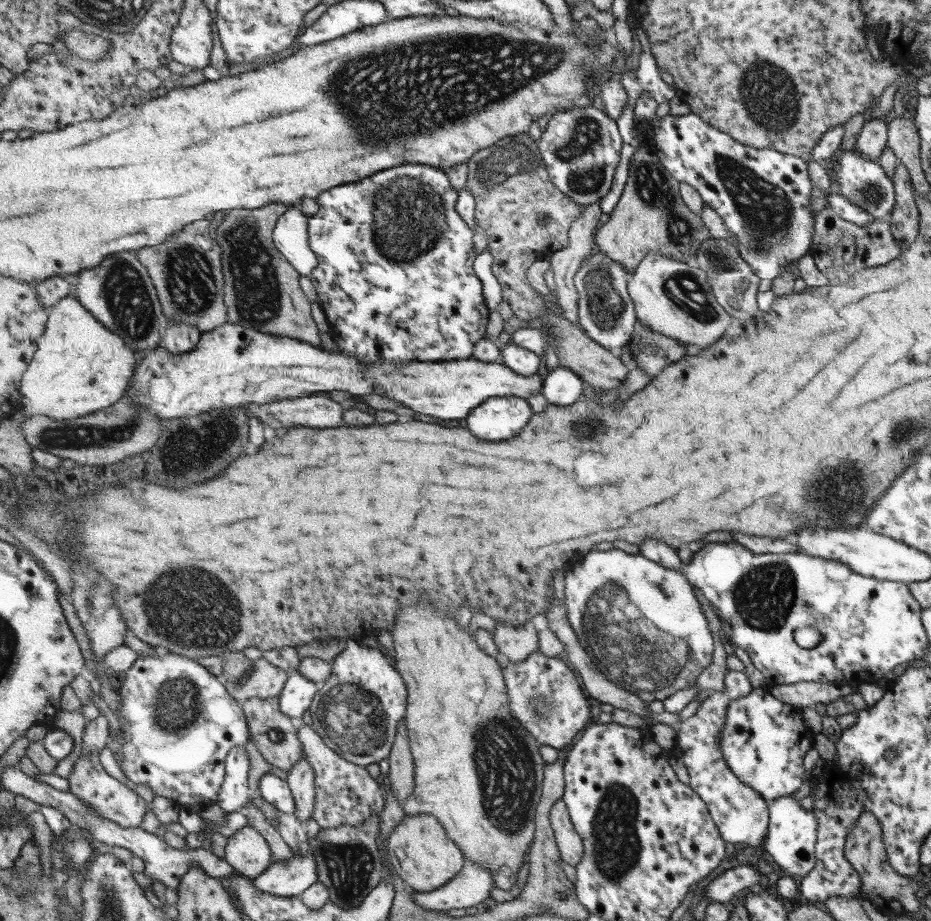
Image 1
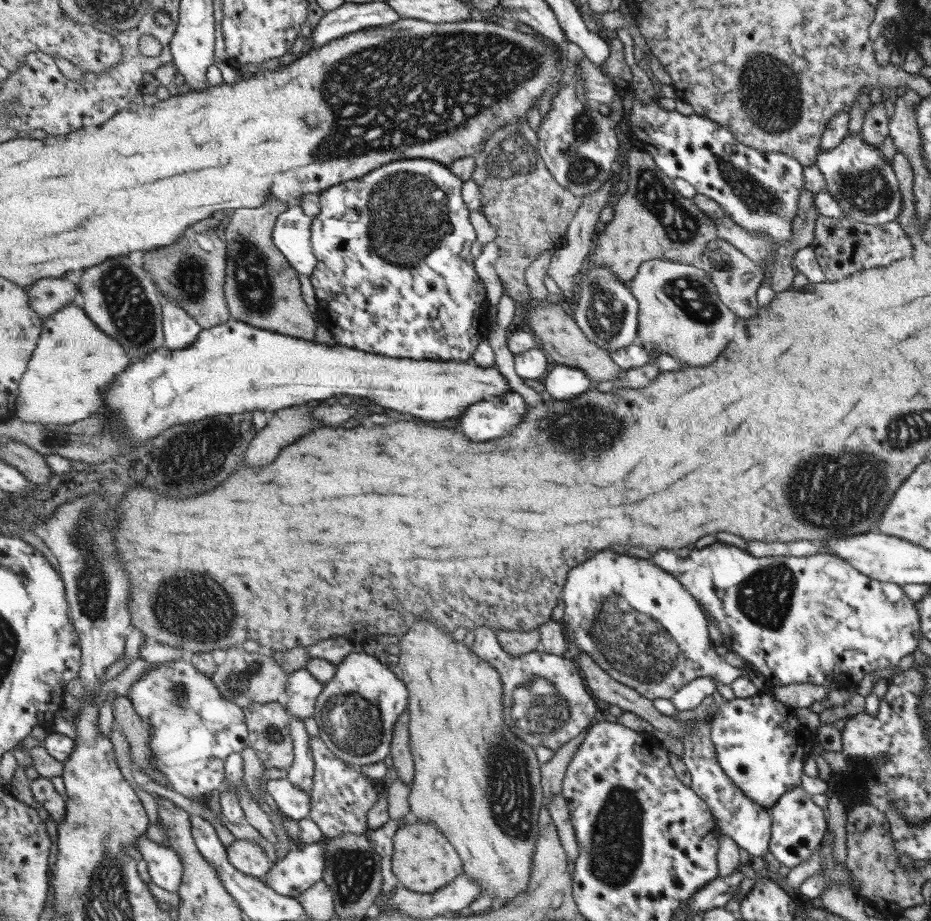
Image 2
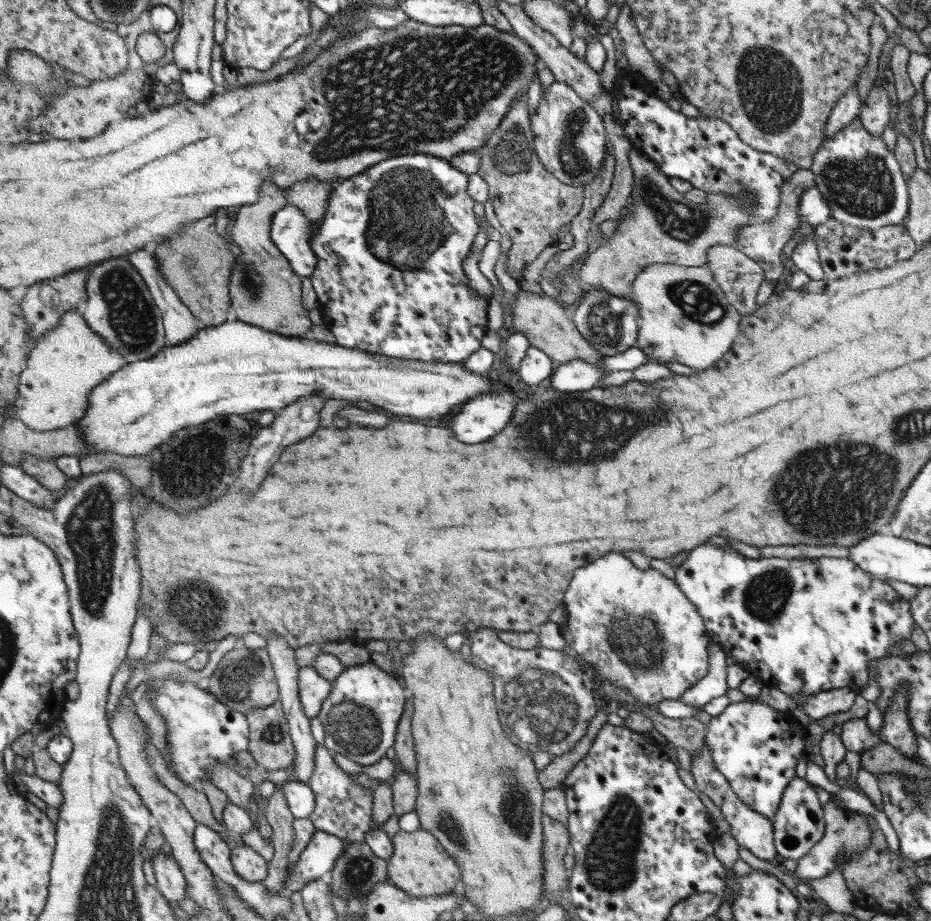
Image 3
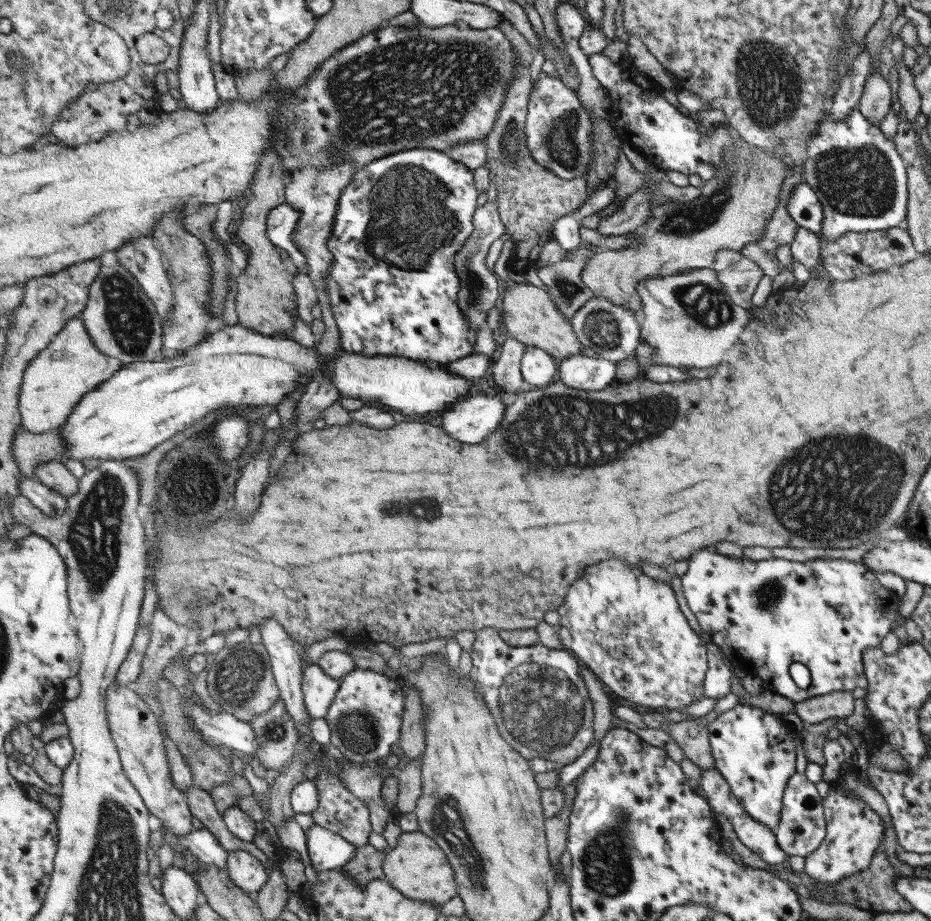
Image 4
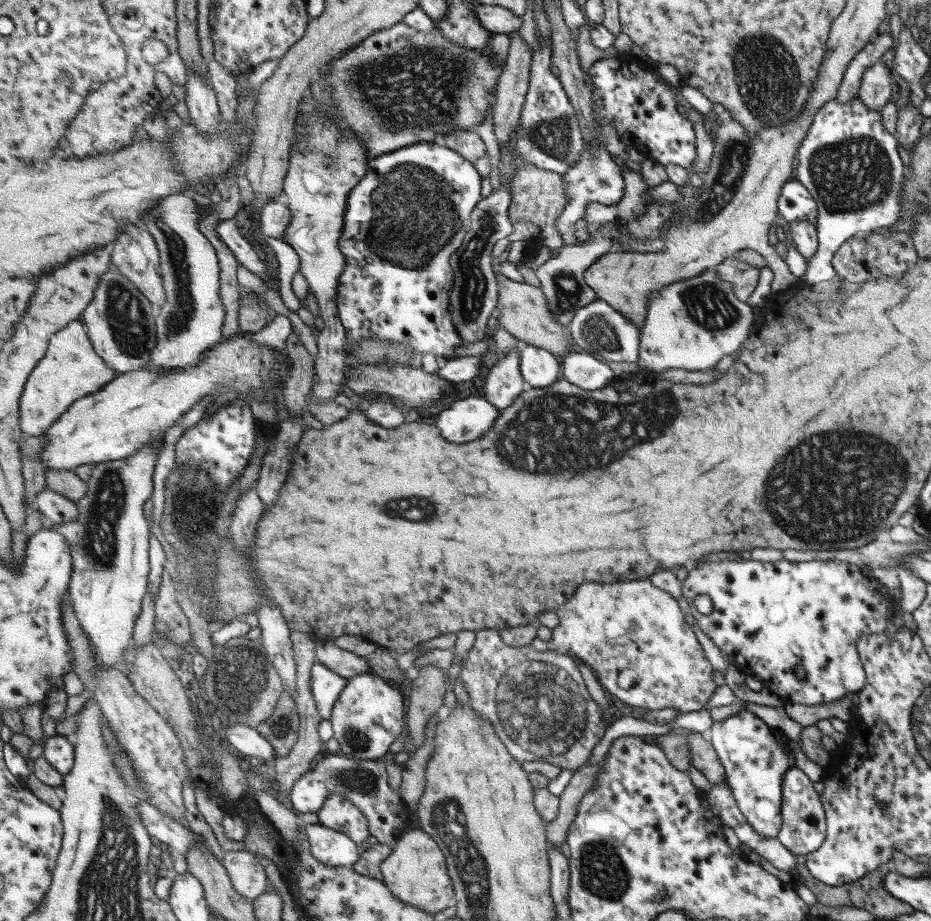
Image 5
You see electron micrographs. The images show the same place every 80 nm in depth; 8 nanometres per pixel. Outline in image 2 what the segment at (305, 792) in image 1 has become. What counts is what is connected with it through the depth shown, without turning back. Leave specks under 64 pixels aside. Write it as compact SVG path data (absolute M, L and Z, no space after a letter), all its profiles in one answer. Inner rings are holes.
M293 713L291 717L291 736L294 739L295 760L294 765L288 770L289 779L298 789L307 792L311 796L313 792L316 762L309 738L309 730L305 726L305 720Z

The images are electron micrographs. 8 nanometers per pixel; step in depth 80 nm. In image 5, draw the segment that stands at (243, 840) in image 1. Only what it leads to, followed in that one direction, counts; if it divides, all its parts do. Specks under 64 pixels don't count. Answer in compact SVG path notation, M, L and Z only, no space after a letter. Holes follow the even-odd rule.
M228 851L223 864L230 874L235 890L249 900L257 900L270 887L263 864L251 851Z

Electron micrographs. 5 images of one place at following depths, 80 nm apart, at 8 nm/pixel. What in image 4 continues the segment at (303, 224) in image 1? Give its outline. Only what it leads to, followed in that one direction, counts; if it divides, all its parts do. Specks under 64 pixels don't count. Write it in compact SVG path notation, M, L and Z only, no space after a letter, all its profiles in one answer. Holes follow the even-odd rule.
M286 203L281 204L275 210L271 210L267 220L266 231L271 242L276 247L287 252L290 265L292 265L294 271L308 274L307 257L297 249L297 245L293 241L293 233L295 228L297 228L297 224L299 224L300 218L301 213L297 213L295 208L290 207Z

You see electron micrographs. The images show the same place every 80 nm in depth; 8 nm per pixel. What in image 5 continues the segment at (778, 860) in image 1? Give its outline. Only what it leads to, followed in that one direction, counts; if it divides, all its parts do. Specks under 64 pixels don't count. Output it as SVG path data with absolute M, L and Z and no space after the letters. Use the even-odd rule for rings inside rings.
M795 766L784 770L781 781L780 814L782 823L776 839L793 854L810 854L819 848L826 833L824 811L821 807L821 798L801 770Z

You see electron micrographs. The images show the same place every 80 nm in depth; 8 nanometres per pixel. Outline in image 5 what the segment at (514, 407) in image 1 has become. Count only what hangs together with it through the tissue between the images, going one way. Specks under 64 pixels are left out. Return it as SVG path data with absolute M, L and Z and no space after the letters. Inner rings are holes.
M459 399L442 411L436 425L449 442L473 442L494 428L501 411L490 399Z

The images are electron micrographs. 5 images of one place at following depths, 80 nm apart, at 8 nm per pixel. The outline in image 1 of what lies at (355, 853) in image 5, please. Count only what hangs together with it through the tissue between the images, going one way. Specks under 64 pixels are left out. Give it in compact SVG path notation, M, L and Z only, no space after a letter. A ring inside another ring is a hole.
M308 851L308 855L300 856L293 855L288 862L287 861L279 861L277 860L273 865L266 870L265 873L261 874L254 879L254 885L261 889L263 892L274 894L275 896L280 897L299 897L300 894L303 894L305 890L310 889L317 881L319 881L319 869L317 860L315 860L315 856L310 855L310 851Z

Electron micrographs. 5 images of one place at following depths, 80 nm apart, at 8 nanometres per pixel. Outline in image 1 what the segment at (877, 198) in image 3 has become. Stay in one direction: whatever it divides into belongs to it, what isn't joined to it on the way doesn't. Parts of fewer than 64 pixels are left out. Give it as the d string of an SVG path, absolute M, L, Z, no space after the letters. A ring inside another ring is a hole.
M851 149L842 150L836 163L831 164L827 160L823 160L822 164L825 166L829 182L837 181L837 186L839 187L839 190L837 190L838 195L845 197L855 207L865 211L875 221L887 220L887 215L893 209L895 196L893 194L892 181L883 173L883 169L881 169L877 160L864 159L855 149Z

